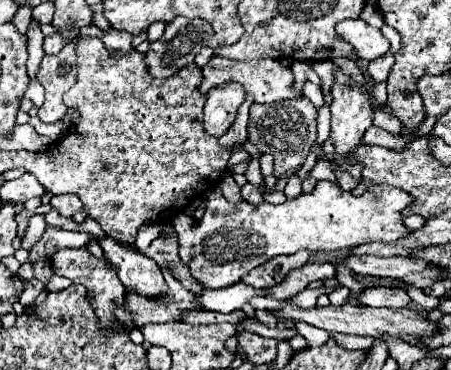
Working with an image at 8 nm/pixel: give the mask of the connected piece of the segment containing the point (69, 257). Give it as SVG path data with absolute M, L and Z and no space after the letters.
M63 248L51 256L51 268L57 276L65 276L73 284L83 284L87 288L95 316L99 320L99 328L105 334L109 334L109 330L113 330L115 324L119 322L115 318L115 302L123 302L123 298L127 296L125 286L119 282L117 274L115 274L115 266L111 266L111 262L107 262L107 260L95 258L87 248Z

